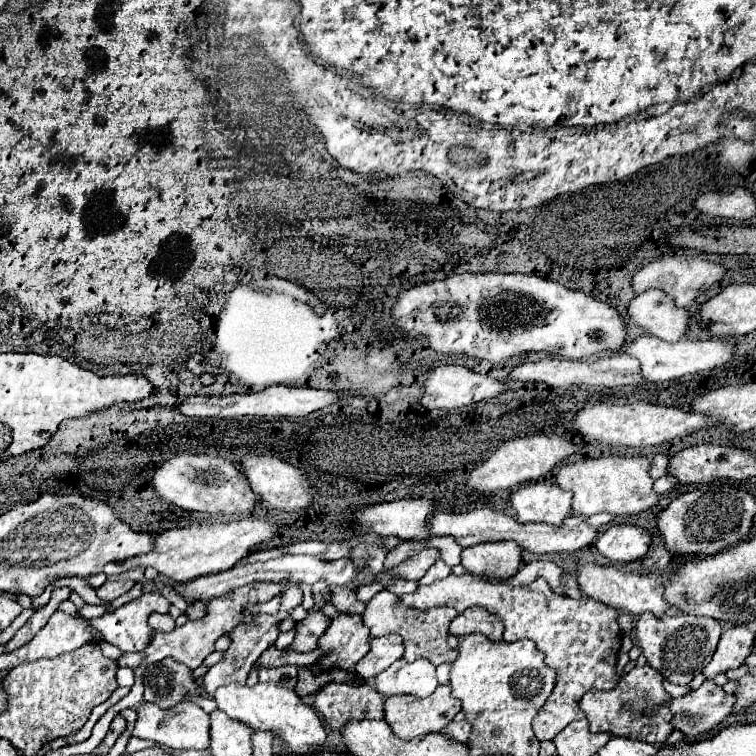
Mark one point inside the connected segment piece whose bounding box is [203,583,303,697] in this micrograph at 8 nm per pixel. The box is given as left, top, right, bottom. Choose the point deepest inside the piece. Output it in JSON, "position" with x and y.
{"position":[249,641]}

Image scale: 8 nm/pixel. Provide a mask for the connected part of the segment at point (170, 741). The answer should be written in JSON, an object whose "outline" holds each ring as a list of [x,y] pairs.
{"outline":[[[143,703],[137,709],[137,723],[133,735],[139,739],[151,739],[171,749],[207,749],[209,747],[209,715],[195,703],[179,703],[177,707],[163,711],[155,703]]]}

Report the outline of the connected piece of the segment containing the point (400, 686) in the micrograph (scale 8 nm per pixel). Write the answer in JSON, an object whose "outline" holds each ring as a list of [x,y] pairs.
{"outline":[[[399,659],[375,677],[375,687],[385,697],[391,695],[427,697],[437,687],[435,665],[427,659],[417,659],[413,663]]]}

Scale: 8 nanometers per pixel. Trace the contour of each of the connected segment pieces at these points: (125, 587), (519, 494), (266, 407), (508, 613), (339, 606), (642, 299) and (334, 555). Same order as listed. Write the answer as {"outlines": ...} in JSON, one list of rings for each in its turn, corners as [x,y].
{"outlines":[[[[113,581],[113,583],[105,583],[97,589],[97,595],[103,599],[103,601],[113,601],[117,597],[121,597],[123,593],[127,593],[129,589],[133,589],[135,581]]],[[[531,481],[521,485],[511,493],[511,507],[517,513],[517,521],[521,523],[547,523],[547,525],[561,525],[563,519],[571,515],[571,491],[563,491],[555,483],[549,481]]],[[[275,385],[261,393],[249,395],[229,395],[229,397],[189,397],[175,409],[191,417],[237,417],[237,415],[259,415],[259,417],[305,417],[313,411],[329,407],[343,399],[343,393],[319,391],[307,387],[285,387]]],[[[471,573],[449,575],[447,579],[435,581],[431,585],[421,585],[413,595],[403,595],[401,599],[407,607],[421,611],[449,605],[463,613],[465,609],[479,605],[503,619],[505,641],[535,641],[537,649],[545,655],[545,663],[557,671],[557,683],[533,719],[533,731],[539,741],[553,739],[571,721],[583,717],[579,711],[579,699],[583,693],[591,689],[611,691],[619,683],[619,675],[615,671],[617,653],[623,639],[623,633],[617,625],[619,613],[593,599],[571,599],[557,595],[541,577],[531,585],[511,587],[507,583],[489,583],[485,579],[473,577]]],[[[330,586],[329,595],[331,595],[331,603],[341,613],[359,613],[361,615],[365,611],[365,603],[359,603],[355,597],[355,591],[351,591],[349,587]]],[[[649,289],[629,303],[629,317],[663,341],[677,341],[687,333],[689,313],[677,307],[661,289]]],[[[331,543],[327,547],[327,551],[321,555],[323,561],[335,561],[335,559],[341,559],[341,557],[349,557],[351,559],[351,551],[353,547],[349,545],[341,545],[341,543]]]]}

